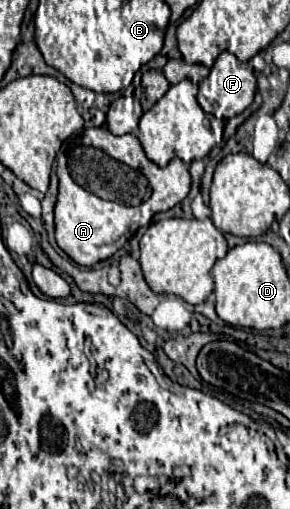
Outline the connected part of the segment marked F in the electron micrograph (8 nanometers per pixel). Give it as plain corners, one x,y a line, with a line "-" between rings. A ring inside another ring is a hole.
222,51
210,69
210,75
200,83
198,103
206,113
212,113
216,119
232,119
254,101
254,95
256,95
254,71
248,67
248,63
238,61
232,53

